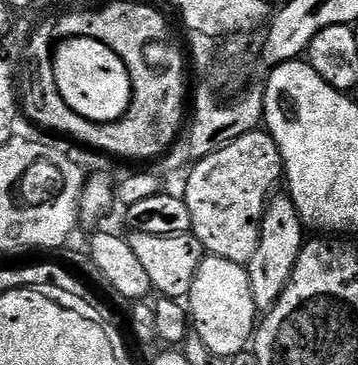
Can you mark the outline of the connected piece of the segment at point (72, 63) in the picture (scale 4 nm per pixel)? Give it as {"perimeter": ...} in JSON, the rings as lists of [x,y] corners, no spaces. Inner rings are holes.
{"perimeter":[[[84,37],[60,40],[57,48],[61,69],[71,69],[72,75],[76,77],[69,89],[79,98],[76,100],[78,110],[87,113],[87,117],[99,117],[99,121],[107,121],[107,117],[119,117],[119,113],[123,113],[123,105],[127,105],[128,95],[133,92],[129,71],[125,71],[126,61],[122,56],[118,52],[108,51],[103,43]]]}

